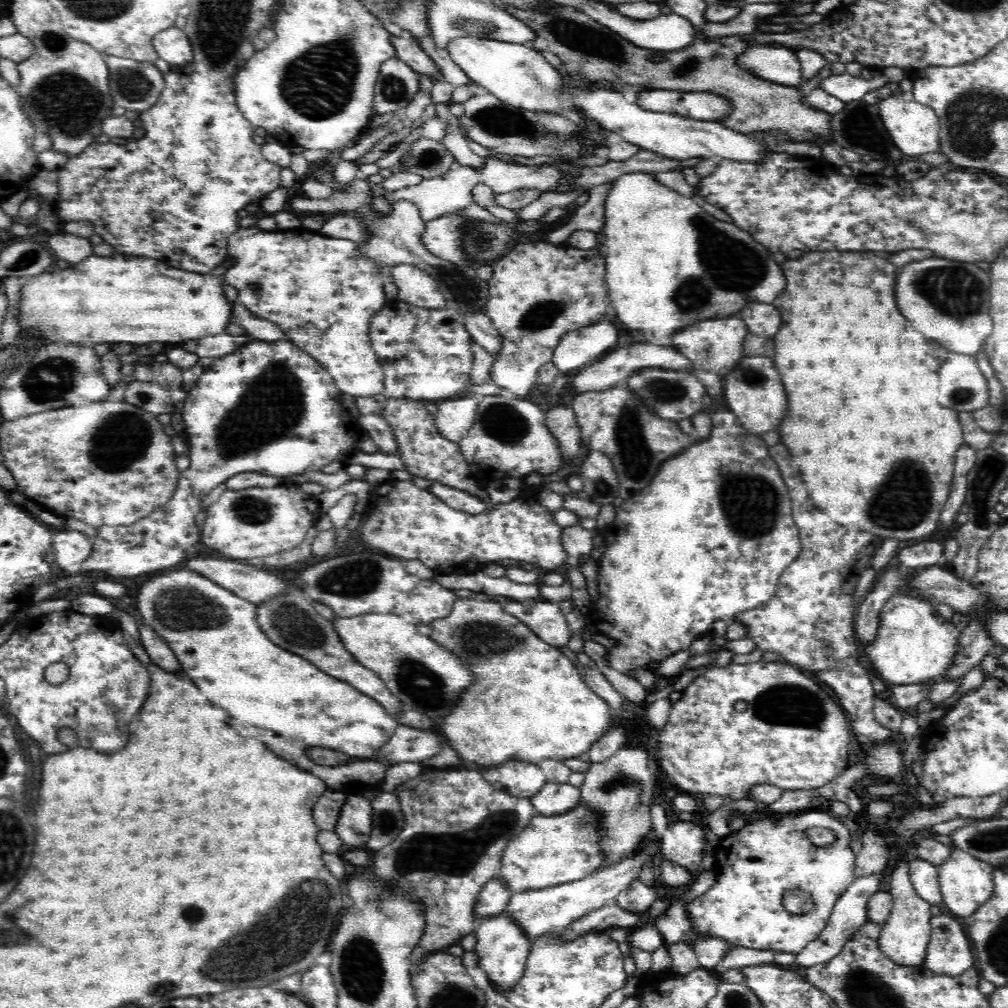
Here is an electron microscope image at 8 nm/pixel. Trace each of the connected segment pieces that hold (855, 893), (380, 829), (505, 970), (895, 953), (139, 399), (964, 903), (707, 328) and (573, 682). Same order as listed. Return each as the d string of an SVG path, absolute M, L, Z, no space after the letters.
M882 872L870 874L870 876L862 876L862 878L855 878L841 897L835 902L832 914L826 924L825 929L818 935L816 940L810 941L808 945L802 949L795 958L795 962L802 967L813 967L815 964L828 962L830 958L834 958L842 947L854 936L856 930L864 926L867 921L867 904L875 892L880 890L880 883L882 882Z
M375 786L374 789L380 793L372 799L372 832L365 847L377 851L394 842L402 832L404 813L396 793L383 791L380 786Z
M504 911L496 916L480 919L477 925L476 952L480 956L482 970L488 974L488 980L496 982L494 989L498 989L498 993L504 992L505 989L513 989L523 977L526 961L532 950L532 940Z
M904 858L896 864L888 884L890 884L889 893L893 910L890 917L882 924L882 932L878 938L880 950L897 965L902 965L905 968L918 967L924 963L928 942L930 942L932 918L930 903L916 893L912 879L910 879L908 862Z
M130 381L126 386L124 400L132 406L150 410L152 413L168 412L173 409L169 394L162 385L150 382Z
M931 833L931 838L950 845L950 856L939 866L938 876L943 902L951 915L957 918L971 916L992 896L997 866L978 860L953 844L950 836Z
M732 315L728 318L702 321L682 329L681 332L672 335L672 344L687 359L692 361L696 369L709 370L720 376L725 376L745 356L743 342L748 332L748 327L741 317Z
M486 597L457 598L450 614L430 622L428 636L452 650L468 662L476 682L462 694L458 708L444 717L442 736L461 756L463 767L476 769L500 766L510 760L524 760L538 764L545 760L564 761L587 752L608 728L617 724L608 702L594 694L574 666L574 662L560 650L538 638L519 618L508 614L502 605Z

